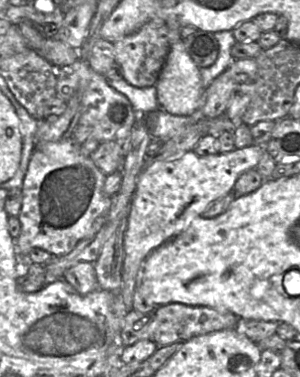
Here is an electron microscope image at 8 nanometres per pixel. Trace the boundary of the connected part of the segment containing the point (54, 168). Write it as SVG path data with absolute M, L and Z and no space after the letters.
M73 139L37 143L21 187L18 256L26 259L33 248L41 248L55 257L63 256L79 241L91 236L95 220L105 217L112 205L112 198L104 193L106 177L90 156L81 153Z

